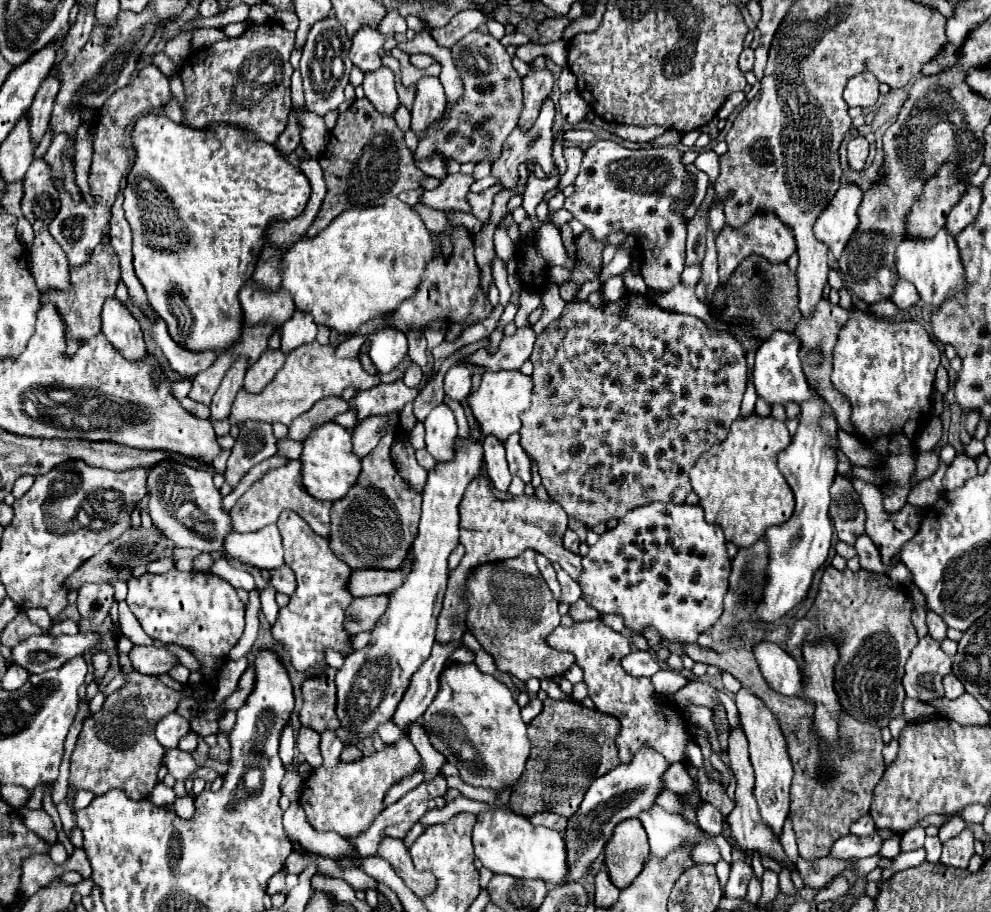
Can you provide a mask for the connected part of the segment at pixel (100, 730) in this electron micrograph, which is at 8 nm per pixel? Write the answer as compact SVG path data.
M120 654L120 662L128 674L128 684L116 690L116 702L104 702L102 716L96 712L84 720L84 728L70 756L68 782L74 790L88 790L94 796L118 788L128 798L142 800L158 784L158 768L166 752L154 736L156 722L174 712L178 702L188 696L188 690L174 690L160 684L156 676L136 674L126 654Z

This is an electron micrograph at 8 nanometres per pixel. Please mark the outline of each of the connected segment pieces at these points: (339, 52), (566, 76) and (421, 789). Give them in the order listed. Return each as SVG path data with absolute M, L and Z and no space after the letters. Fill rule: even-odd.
M328 16L312 26L312 32L308 34L302 60L300 60L300 72L302 72L302 82L304 82L304 100L306 108L324 116L328 110L336 110L344 102L344 86L348 84L348 74L352 68L352 62L348 58L350 50L350 38L344 32L344 26L336 20L336 16ZM334 58L340 58L344 62L344 72L338 76L332 74Z
M568 68L562 70L562 74L560 74L560 78L558 78L558 88L560 88L560 92L576 90L576 76L574 76Z
M436 776L430 784L422 782L418 788L402 796L398 802L390 804L364 834L352 840L360 856L374 856L384 836L404 838L406 832L414 826L414 822L418 822L424 816L426 802L434 796L444 796L446 790L446 780L442 776Z

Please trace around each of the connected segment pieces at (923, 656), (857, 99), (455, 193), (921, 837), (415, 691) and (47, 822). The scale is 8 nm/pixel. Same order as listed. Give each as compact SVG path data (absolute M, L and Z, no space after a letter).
M932 636L920 638L906 662L906 674L902 678L908 698L928 702L944 696L942 678L950 672L952 660L944 654L938 640Z
M860 72L854 78L848 80L844 88L844 100L848 106L860 106L860 108L870 108L876 104L880 90L880 82L872 72Z
M450 174L446 176L446 180L442 180L442 184L434 190L424 190L420 202L434 208L434 210L460 210L460 212L468 212L472 214L470 210L470 204L466 200L466 194L470 192L470 186L472 186L474 178L468 176L468 174Z
M916 826L916 828L912 828L912 830L908 830L908 832L902 834L902 850L904 852L916 850L916 848L920 848L924 844L924 840L926 840L924 828L922 826Z
M434 644L432 654L428 660L418 668L416 676L412 676L412 684L408 686L408 692L404 694L404 700L396 708L396 716L392 718L394 724L406 728L410 722L418 720L422 712L430 706L438 692L438 676L444 670L444 664L448 662L450 654L454 654L460 644Z
M22 808L22 810L20 810L20 816L22 816L24 824L26 824L32 832L36 832L42 840L48 840L48 846L52 846L52 844L58 840L54 822L52 822L52 818L50 818L44 810Z

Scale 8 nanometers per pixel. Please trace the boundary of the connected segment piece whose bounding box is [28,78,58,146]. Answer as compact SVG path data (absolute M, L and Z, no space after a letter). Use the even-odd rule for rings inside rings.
M46 78L40 86L40 90L36 92L34 96L34 102L30 106L30 112L28 112L28 120L30 120L30 134L32 134L32 142L38 146L42 136L46 134L48 130L48 120L50 120L50 114L52 114L52 104L54 104L54 98L56 98L56 92L58 92L58 80L50 80Z

